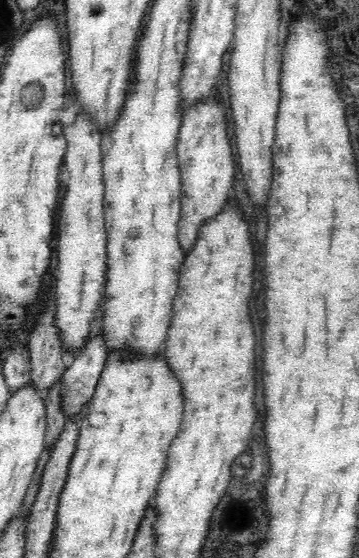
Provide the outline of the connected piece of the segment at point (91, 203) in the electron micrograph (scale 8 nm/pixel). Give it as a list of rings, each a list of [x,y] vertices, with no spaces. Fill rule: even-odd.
[[[77,114],[75,122],[65,128],[67,140],[65,168],[69,170],[67,193],[59,205],[57,236],[58,264],[55,271],[54,324],[62,350],[79,354],[90,338],[91,322],[104,301],[107,272],[107,231],[104,219],[104,180],[102,173],[100,133],[90,118]]]

